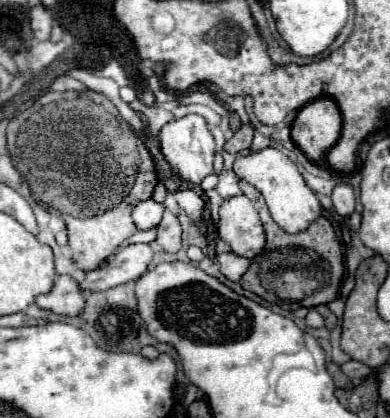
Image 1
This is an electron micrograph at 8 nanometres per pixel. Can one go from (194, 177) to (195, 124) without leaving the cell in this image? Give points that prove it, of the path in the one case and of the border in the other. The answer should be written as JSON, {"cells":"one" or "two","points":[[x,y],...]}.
{"cells":"one","points":[[178,149],[178,134],[193,119]]}

